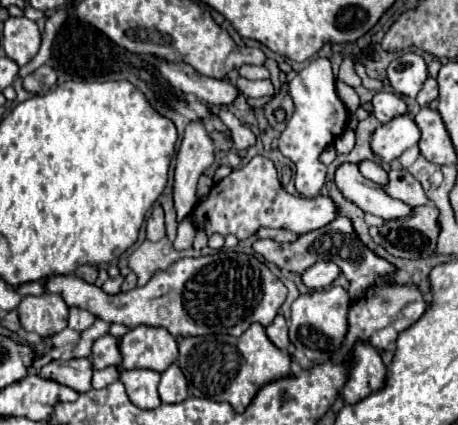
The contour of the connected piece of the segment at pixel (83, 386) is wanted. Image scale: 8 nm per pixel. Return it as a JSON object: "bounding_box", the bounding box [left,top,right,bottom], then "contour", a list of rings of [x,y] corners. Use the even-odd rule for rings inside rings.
{"bounding_box":[40,359,92,393],"contour":[[[68,359],[68,361],[50,361],[40,369],[40,377],[58,381],[60,385],[72,387],[78,393],[86,393],[92,389],[92,363],[88,359]]]}

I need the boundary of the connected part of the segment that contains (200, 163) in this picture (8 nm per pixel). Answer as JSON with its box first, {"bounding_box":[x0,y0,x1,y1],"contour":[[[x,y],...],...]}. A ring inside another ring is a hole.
{"bounding_box":[174,123,212,221],"contour":[[[190,123],[186,127],[182,145],[176,155],[176,169],[174,169],[174,207],[176,219],[182,221],[186,215],[192,213],[198,197],[196,185],[200,175],[212,165],[212,141],[202,127],[202,123]]]}

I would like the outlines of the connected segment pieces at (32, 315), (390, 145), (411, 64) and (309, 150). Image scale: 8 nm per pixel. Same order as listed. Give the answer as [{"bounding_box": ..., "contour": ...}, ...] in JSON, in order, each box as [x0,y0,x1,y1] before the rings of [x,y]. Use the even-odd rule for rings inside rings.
[{"bounding_box":[18,293,68,337],"contour":[[[44,293],[40,297],[26,295],[18,305],[18,315],[20,315],[22,327],[26,331],[32,331],[32,333],[40,335],[40,337],[56,335],[68,325],[68,305],[64,303],[64,299],[60,295],[54,295],[54,293]]]},{"bounding_box":[370,115,420,163],"contour":[[[400,115],[390,123],[380,125],[374,131],[370,147],[372,153],[380,157],[384,163],[392,163],[404,151],[418,145],[418,139],[420,139],[420,129],[416,127],[414,119],[410,119],[408,115]]]},{"bounding_box":[388,53,428,97],"contour":[[[404,53],[388,65],[388,81],[398,95],[416,97],[428,77],[426,63],[416,53]]]},{"bounding_box":[286,59,348,197],"contour":[[[316,59],[308,63],[290,83],[288,91],[294,99],[294,115],[288,121],[292,131],[292,143],[286,143],[286,155],[296,165],[296,189],[304,197],[316,197],[324,185],[326,167],[318,161],[318,155],[344,131],[348,121],[348,111],[336,95],[334,75],[328,59]]]}]

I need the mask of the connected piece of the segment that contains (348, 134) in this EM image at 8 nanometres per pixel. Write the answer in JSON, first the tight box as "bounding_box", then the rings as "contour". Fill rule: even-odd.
{"bounding_box":[336,129,356,153],"contour":[[[346,129],[338,139],[336,139],[336,151],[338,153],[348,153],[354,149],[354,143],[356,143],[356,137],[354,137],[354,131],[352,129]]]}

